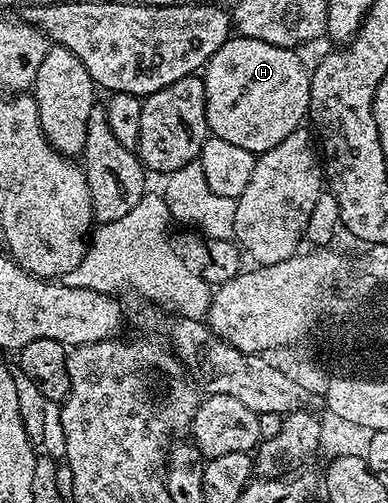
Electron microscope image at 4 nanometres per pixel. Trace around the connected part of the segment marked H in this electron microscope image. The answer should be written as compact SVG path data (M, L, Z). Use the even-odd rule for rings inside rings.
M239 35L229 36L228 41L222 43L222 47L218 47L218 51L214 51L214 55L208 60L207 65L202 70L204 86L206 87L206 119L208 120L209 134L218 139L226 140L228 143L234 143L235 146L242 147L245 151L259 155L270 151L270 147L278 147L278 143L282 143L282 139L286 139L286 135L290 135L294 130L301 128L305 124L308 115L312 78L309 66L304 66L304 61L298 54L299 52L296 49L274 47L274 43L262 43L262 39L250 39L249 37Z

